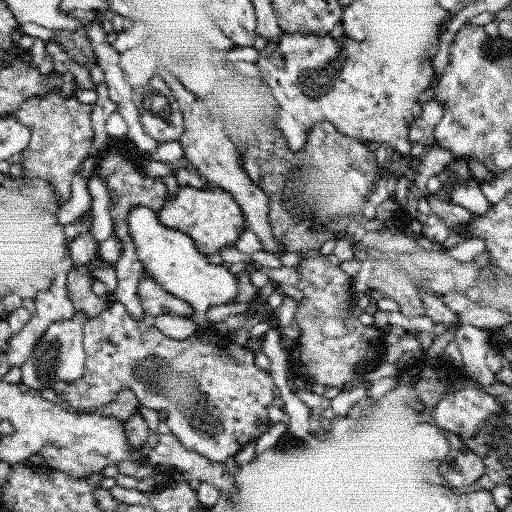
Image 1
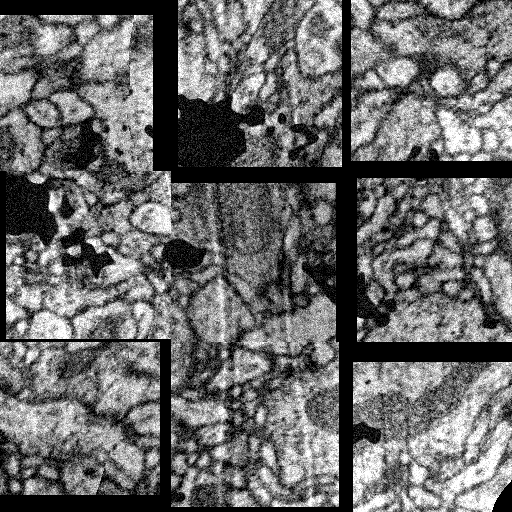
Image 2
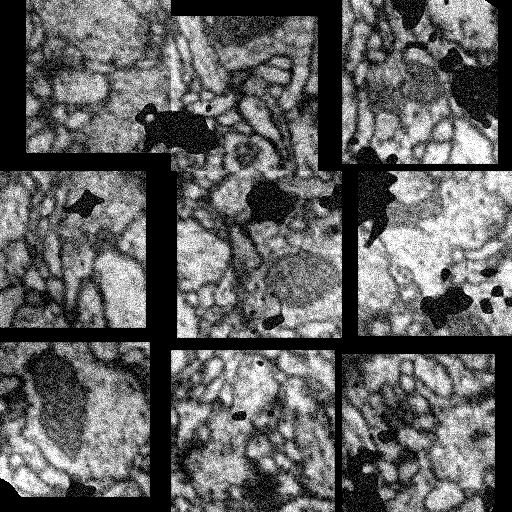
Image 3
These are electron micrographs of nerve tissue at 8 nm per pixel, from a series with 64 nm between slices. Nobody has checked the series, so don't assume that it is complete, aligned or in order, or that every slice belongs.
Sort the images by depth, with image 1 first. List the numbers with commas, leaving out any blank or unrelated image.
1, 3, 2

